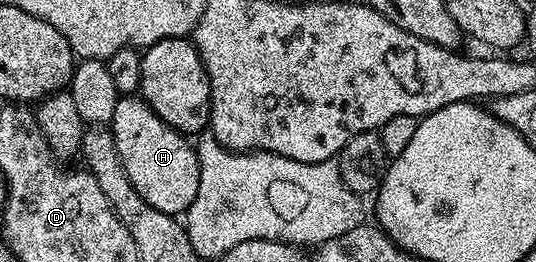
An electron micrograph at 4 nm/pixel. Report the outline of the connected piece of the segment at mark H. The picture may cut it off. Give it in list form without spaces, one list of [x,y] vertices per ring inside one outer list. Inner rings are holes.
[[[137,95],[118,96],[111,132],[123,171],[127,171],[127,179],[131,179],[131,187],[135,187],[135,191],[139,191],[139,195],[159,211],[174,215],[188,211],[199,191],[196,148],[190,142],[188,145],[185,142],[188,140],[177,130],[163,123],[163,119],[159,119],[149,104]]]

